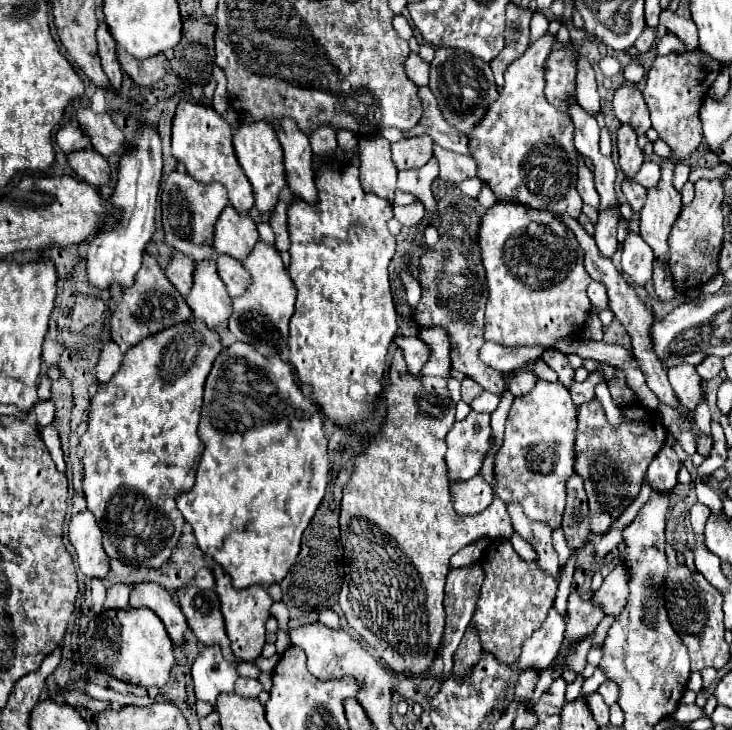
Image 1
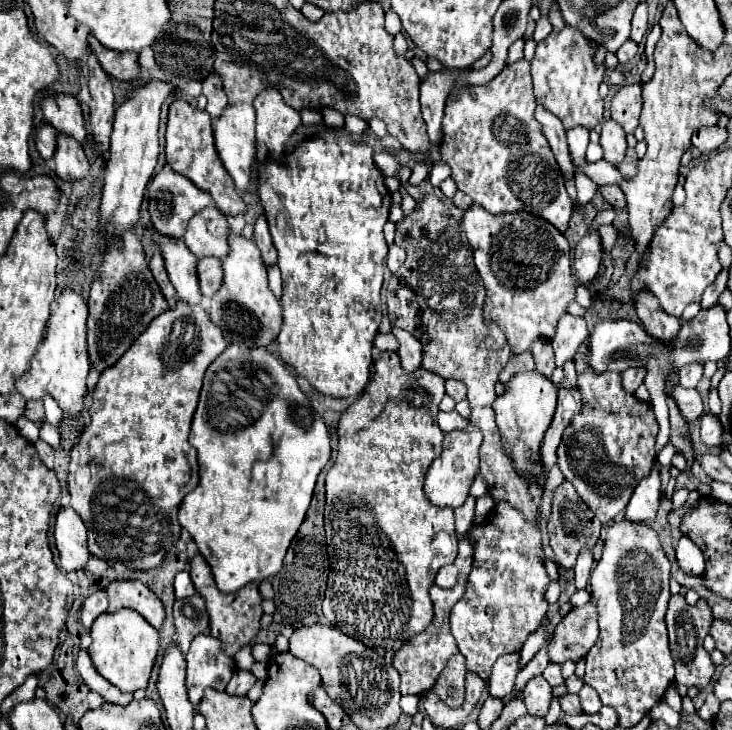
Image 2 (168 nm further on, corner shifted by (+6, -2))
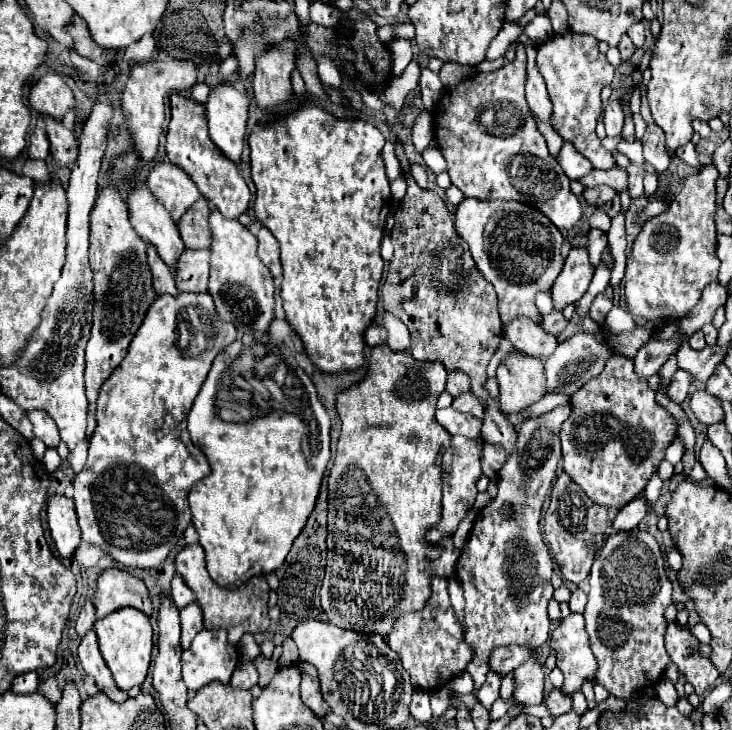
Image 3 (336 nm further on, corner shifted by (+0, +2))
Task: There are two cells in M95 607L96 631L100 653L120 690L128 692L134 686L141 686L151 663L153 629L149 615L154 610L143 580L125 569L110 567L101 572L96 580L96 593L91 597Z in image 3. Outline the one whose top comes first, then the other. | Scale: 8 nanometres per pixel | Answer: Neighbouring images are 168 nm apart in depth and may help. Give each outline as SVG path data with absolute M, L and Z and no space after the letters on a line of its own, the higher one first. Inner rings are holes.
M116 567L101 572L96 580L96 593L91 598L97 619L126 607L136 608L146 615L154 610L143 580Z
M132 607L120 608L104 618L96 619L93 630L96 631L100 653L116 681L116 686L125 692L134 686L141 686L149 672L153 651L153 629L149 615Z

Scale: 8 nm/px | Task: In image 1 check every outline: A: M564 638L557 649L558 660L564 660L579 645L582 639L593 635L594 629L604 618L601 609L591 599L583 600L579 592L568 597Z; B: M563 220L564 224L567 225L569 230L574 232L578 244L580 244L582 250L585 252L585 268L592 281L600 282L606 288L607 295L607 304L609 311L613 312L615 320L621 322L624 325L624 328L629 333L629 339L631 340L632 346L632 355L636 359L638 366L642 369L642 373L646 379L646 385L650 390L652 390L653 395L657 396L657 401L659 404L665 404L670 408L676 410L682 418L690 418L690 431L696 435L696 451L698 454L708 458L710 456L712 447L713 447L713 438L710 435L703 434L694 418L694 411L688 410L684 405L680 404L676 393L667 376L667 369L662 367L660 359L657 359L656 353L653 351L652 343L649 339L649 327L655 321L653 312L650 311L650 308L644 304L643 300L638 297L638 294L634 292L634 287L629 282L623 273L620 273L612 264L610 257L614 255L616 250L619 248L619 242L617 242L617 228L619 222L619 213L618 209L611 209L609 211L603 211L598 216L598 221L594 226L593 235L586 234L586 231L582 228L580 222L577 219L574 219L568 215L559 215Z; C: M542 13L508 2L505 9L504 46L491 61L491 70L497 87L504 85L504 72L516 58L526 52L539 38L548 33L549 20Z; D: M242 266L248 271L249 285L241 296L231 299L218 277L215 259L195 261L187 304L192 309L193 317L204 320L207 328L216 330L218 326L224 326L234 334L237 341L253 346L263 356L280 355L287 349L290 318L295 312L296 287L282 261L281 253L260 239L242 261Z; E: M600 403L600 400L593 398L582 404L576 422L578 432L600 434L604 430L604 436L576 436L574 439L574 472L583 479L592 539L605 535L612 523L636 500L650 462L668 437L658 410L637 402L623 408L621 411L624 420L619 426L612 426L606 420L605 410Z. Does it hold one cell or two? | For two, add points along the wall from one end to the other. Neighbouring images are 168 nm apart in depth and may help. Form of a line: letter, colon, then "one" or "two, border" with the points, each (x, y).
A: one
B: two, border (593, 235), (592, 239), (599, 253), (604, 258), (609, 258)
C: two, border (533, 13), (529, 25), (529, 44)
D: two, border (232, 299), (231, 312), (227, 317), (226, 327)
E: one

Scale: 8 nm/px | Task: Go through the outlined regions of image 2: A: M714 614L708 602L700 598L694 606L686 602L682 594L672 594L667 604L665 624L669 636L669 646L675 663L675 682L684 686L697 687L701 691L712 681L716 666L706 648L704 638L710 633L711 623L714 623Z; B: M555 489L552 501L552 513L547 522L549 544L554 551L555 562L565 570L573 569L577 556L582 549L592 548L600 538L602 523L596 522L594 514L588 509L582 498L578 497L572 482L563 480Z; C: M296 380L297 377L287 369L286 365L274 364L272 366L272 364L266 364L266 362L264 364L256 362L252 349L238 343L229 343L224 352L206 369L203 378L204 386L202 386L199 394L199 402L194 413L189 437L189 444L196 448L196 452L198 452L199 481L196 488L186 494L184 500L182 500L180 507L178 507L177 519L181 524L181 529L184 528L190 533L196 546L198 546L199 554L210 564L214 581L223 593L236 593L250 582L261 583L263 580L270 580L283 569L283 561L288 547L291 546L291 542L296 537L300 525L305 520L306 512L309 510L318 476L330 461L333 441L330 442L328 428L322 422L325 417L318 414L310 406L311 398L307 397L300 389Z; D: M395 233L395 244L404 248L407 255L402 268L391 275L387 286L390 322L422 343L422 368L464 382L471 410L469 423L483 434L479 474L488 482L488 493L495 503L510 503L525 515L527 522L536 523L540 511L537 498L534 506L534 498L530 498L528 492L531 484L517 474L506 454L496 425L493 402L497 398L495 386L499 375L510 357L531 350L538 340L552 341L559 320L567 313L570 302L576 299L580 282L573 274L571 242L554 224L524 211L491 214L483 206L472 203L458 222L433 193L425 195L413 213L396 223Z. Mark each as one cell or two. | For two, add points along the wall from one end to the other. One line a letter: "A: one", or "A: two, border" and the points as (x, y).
A: one
B: one
C: one
D: two, border (461, 222), (484, 287), (483, 321), (494, 324), (501, 331), (512, 355)

